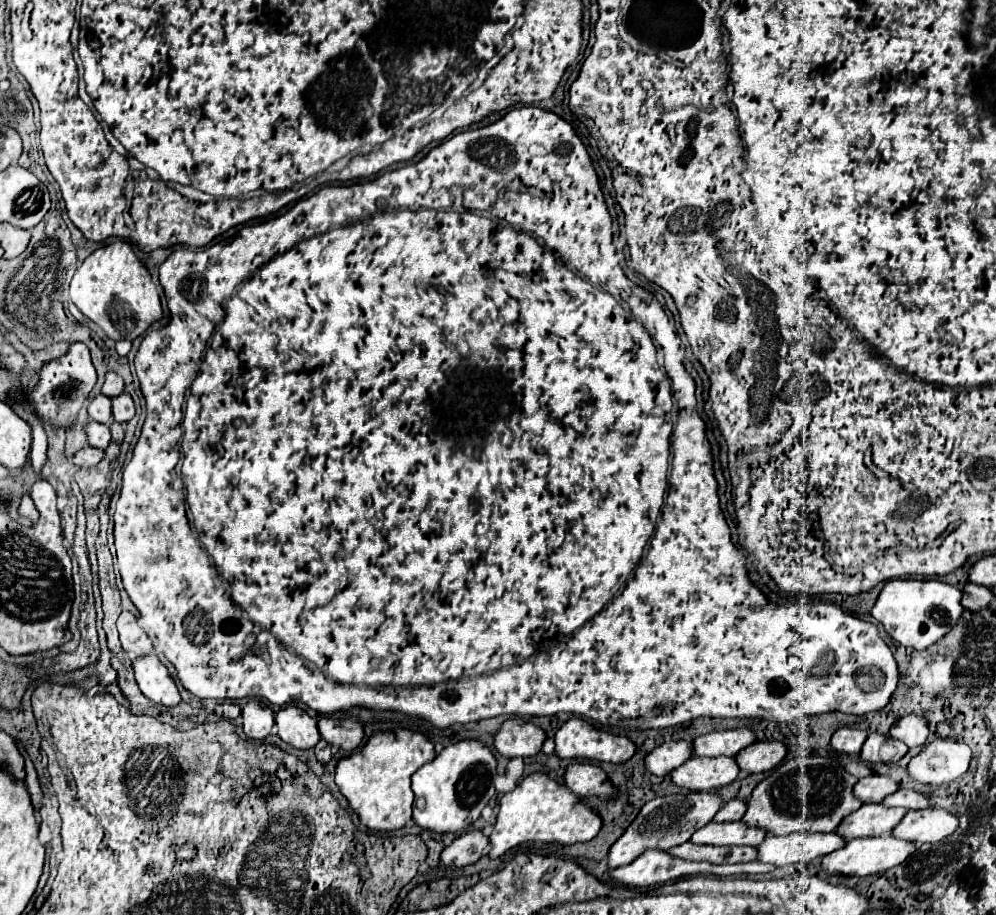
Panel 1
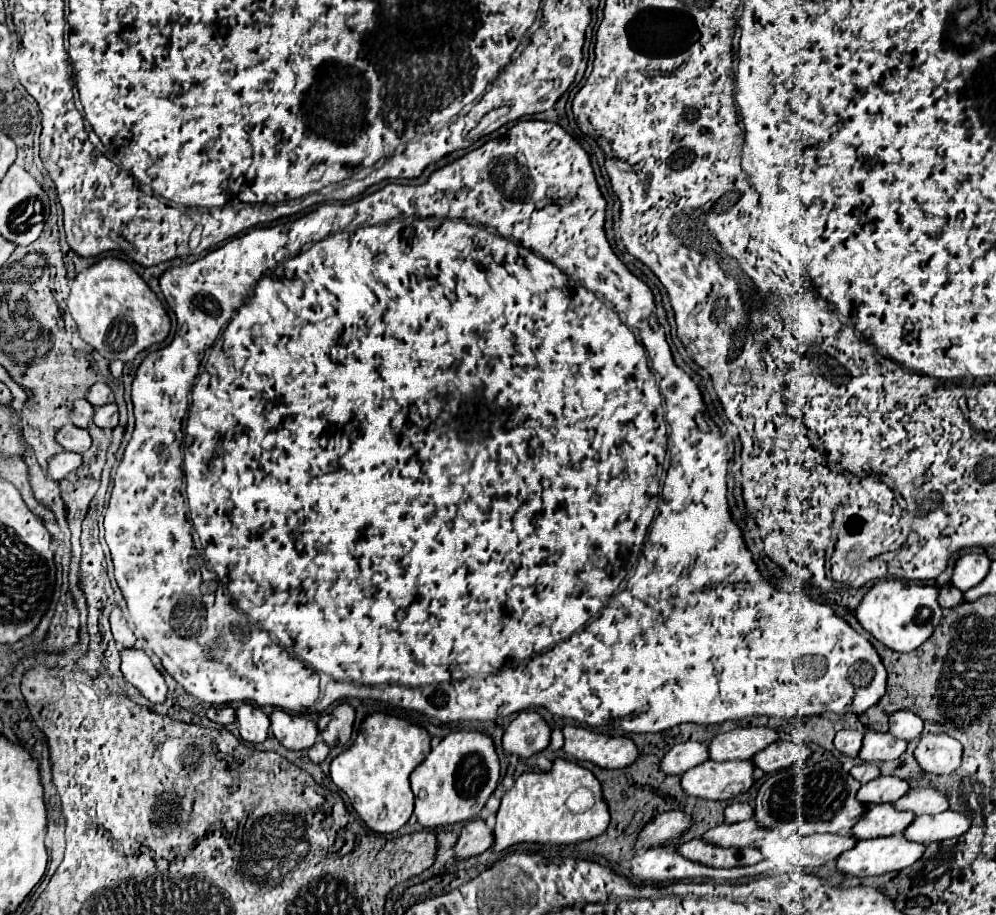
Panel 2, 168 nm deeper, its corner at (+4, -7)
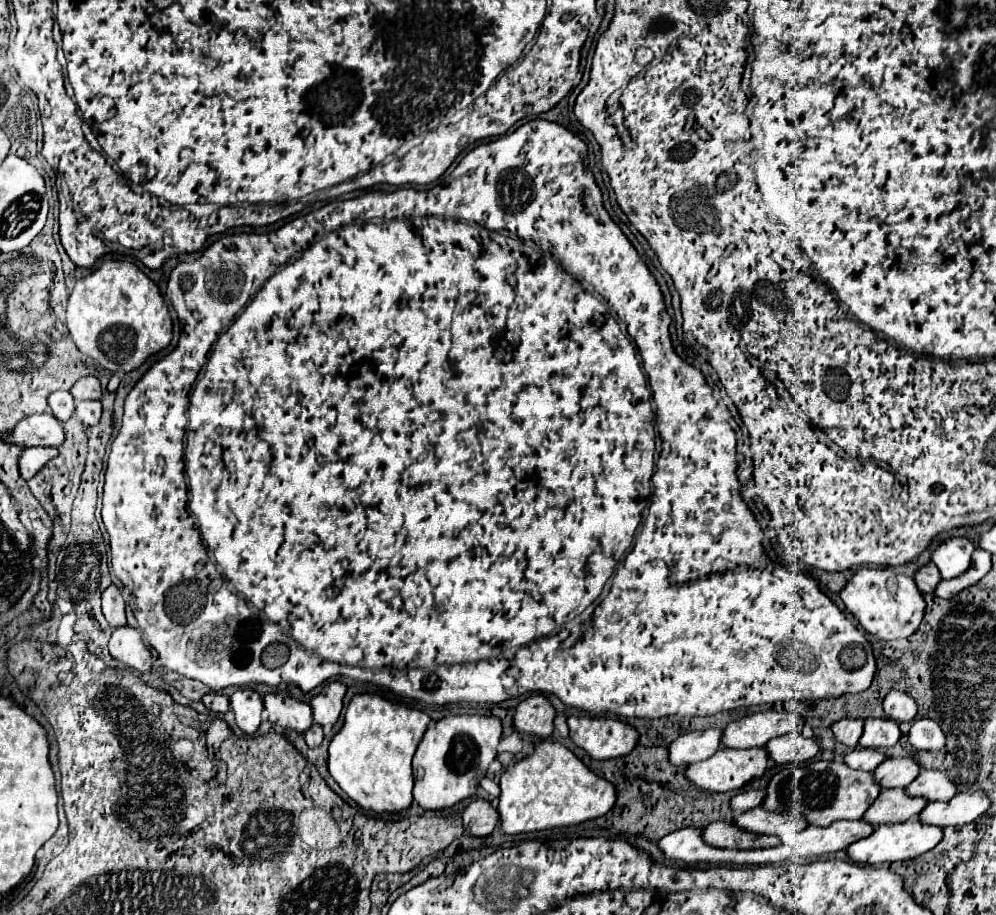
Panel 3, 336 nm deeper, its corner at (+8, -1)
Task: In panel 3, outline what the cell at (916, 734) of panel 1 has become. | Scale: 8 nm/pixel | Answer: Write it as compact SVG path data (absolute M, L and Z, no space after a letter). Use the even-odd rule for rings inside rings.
M891 690L883 700L883 710L895 722L911 722L917 714L917 704L907 692Z

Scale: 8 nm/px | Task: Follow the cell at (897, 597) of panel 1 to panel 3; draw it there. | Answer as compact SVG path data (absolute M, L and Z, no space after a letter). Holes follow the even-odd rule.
M859 568L843 586L839 598L859 624L871 636L881 640L909 638L919 628L925 614L925 600L913 578L895 574L889 568Z

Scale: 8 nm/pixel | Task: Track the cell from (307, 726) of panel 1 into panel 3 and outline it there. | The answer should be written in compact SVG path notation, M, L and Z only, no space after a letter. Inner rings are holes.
M269 692L265 698L265 710L273 724L281 728L291 728L297 732L305 732L313 724L311 706L307 702L293 700L289 692Z

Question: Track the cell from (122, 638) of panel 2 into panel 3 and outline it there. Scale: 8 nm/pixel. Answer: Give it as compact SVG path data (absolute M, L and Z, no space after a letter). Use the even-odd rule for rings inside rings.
M111 584L103 592L103 616L107 618L111 628L127 624L125 622L125 600L123 600L123 596L115 584Z

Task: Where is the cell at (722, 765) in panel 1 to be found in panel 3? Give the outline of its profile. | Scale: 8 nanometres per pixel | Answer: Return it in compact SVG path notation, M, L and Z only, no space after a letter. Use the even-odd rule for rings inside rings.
M719 748L711 758L689 764L687 766L687 778L695 782L699 788L709 790L709 792L729 792L729 790L739 790L747 782L761 778L767 772L767 760L769 754L765 748L747 748L747 750L733 750L733 748Z

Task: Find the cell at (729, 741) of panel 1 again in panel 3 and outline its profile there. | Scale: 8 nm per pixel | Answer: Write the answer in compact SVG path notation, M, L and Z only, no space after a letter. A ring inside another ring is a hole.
M755 712L731 722L723 732L725 748L755 748L765 746L771 738L801 732L805 720L793 712Z

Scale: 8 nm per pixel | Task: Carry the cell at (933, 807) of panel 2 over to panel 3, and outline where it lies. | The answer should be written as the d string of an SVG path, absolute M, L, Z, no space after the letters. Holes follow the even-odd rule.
M923 770L909 786L907 792L911 796L923 796L929 802L935 800L951 800L957 794L957 786L949 780L949 776L941 770Z

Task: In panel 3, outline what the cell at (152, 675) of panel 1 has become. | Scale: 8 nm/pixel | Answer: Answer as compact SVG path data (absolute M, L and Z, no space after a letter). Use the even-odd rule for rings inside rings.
M131 626L113 628L111 640L109 640L109 652L117 662L121 662L137 672L151 670L151 654L143 644L141 634Z

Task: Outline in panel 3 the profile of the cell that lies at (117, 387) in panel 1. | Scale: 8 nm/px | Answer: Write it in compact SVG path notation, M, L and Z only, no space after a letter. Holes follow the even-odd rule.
M85 376L73 384L69 390L75 400L101 400L101 386L95 376Z

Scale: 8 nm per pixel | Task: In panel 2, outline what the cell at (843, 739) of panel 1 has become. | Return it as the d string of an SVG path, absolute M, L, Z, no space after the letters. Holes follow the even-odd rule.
M839 730L835 734L835 748L841 754L845 754L845 756L855 758L859 754L861 740L863 740L863 732L857 732L857 730Z

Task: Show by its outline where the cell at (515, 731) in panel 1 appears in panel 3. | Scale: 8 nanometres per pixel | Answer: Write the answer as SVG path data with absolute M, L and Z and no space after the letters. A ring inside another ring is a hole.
M531 694L515 708L513 726L517 732L537 738L549 738L555 730L555 708L543 694Z

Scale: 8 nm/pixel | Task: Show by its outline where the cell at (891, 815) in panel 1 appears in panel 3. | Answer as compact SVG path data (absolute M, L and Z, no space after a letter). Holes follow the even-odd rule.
M889 788L881 790L877 800L869 806L863 820L873 824L875 828L881 824L895 824L895 822L907 822L925 808L927 800L909 796L905 788Z

